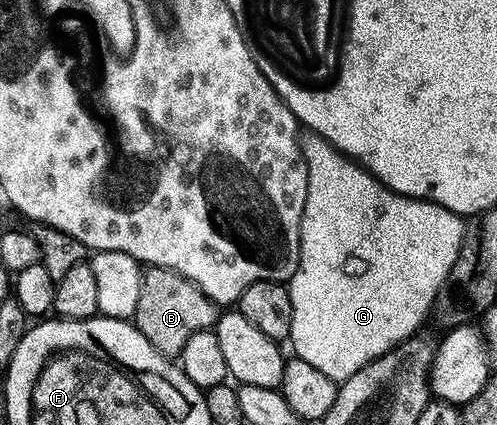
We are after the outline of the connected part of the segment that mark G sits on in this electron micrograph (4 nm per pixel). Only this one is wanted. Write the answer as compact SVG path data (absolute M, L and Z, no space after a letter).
M312 157L307 160L308 192L304 212L300 218L300 266L292 278L287 280L286 286L290 293L290 301L294 305L290 344L292 343L293 349L296 350L293 351L295 358L310 361L310 365L314 365L314 369L322 369L326 377L343 381L350 378L358 369L362 369L370 360L391 351L397 343L403 343L405 339L412 338L421 330L420 322L427 315L429 318L436 296L447 284L444 282L447 281L448 274L451 273L452 266L460 255L460 246L464 243L465 220L455 211L433 203L430 199L412 199L409 195L399 195L397 191L389 191L371 173L361 170L353 160L347 157L335 158L313 159Z

